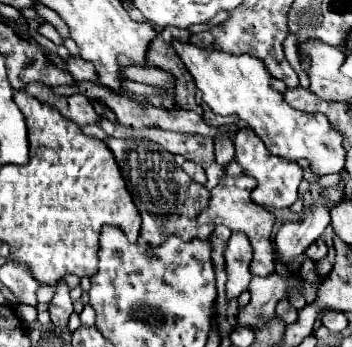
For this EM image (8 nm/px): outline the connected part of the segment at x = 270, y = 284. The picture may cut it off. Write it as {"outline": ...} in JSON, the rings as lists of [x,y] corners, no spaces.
{"outline":[[[272,274],[268,278],[254,276],[252,284],[250,284],[252,300],[246,308],[240,308],[240,312],[238,312],[240,326],[246,326],[246,328],[264,326],[272,318],[276,304],[280,300],[286,300],[288,284],[290,284],[290,280],[286,280],[284,276],[278,276],[278,274]]]}

